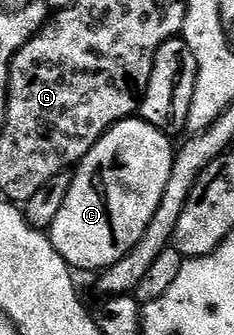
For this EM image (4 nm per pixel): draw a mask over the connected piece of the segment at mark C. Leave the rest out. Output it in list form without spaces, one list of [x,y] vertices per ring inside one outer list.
[[[139,117],[123,119],[116,123],[96,142],[94,149],[86,153],[86,157],[75,168],[72,175],[70,193],[62,205],[62,213],[54,220],[50,229],[50,238],[54,249],[68,266],[80,271],[103,272],[106,267],[113,267],[146,233],[154,213],[158,213],[158,201],[162,201],[162,193],[166,189],[166,181],[170,181],[170,169],[174,158],[174,143],[154,125],[145,123]]]

